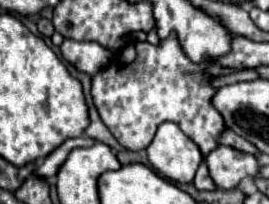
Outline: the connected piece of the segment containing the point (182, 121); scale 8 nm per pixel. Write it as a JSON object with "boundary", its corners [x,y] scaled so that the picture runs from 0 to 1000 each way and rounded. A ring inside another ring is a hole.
{"boundary":[[[621,181],[621,201],[599,201],[584,230],[546,201],[494,201],[420,279],[398,338],[346,377],[346,515],[420,672],[480,740],[546,730],[584,623],[613,593],[643,593],[740,711],[747,750],[770,760],[807,721],[799,672],[814,632],[836,632],[829,583],[784,515],[799,436],[777,426],[777,377],[755,368],[770,319],[777,309],[725,319],[703,299],[651,181]]]}

